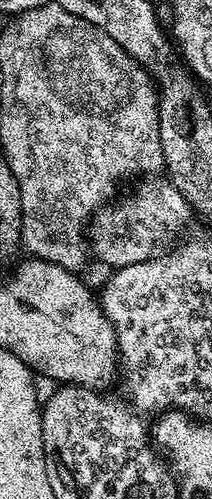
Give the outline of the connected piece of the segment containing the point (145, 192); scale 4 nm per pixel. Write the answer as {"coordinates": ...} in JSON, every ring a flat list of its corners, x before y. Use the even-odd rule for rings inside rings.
{"coordinates":[[160,179,141,180,136,193,129,197,121,196,115,203,101,209,86,230,91,252,95,256,97,253,106,264,112,265,113,270,153,260,161,252,159,249,175,233,182,232,188,220,193,220,193,211,186,199,182,199,178,187,174,187,174,183,167,179,156,180]]}

